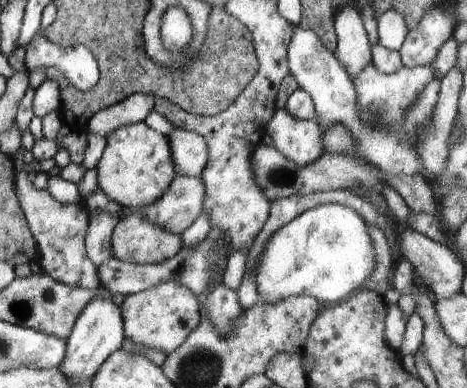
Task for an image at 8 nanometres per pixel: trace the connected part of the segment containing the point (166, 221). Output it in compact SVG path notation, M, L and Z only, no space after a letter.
M175 176L169 187L153 203L134 208L121 208L118 219L124 220L133 212L137 212L153 225L181 235L195 218L200 216L204 185L200 177Z

